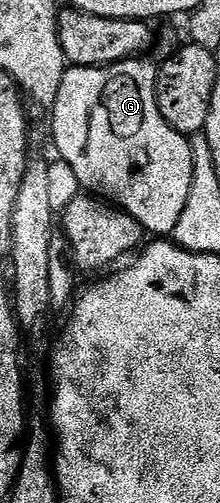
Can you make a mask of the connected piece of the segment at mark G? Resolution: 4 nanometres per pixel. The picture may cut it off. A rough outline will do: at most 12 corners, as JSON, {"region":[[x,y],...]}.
{"region":[[146,56],[68,68],[49,110],[88,194],[174,234],[195,151]]}

